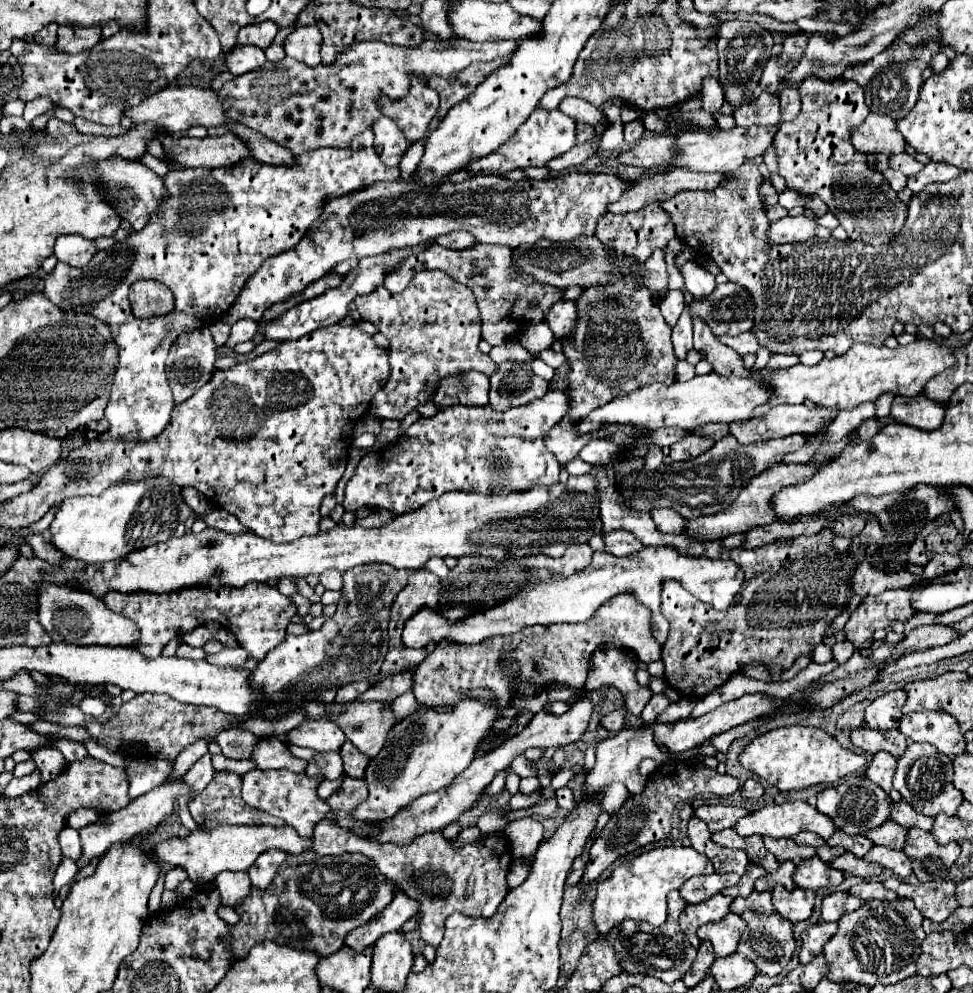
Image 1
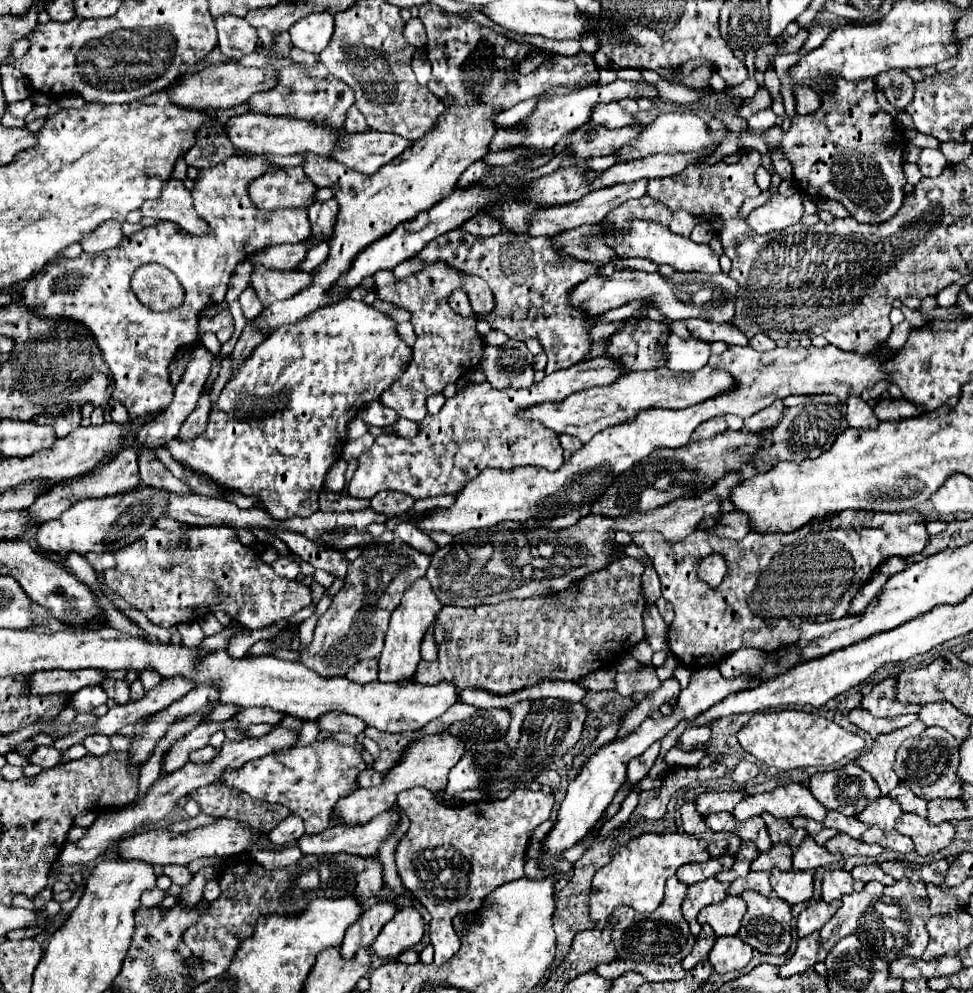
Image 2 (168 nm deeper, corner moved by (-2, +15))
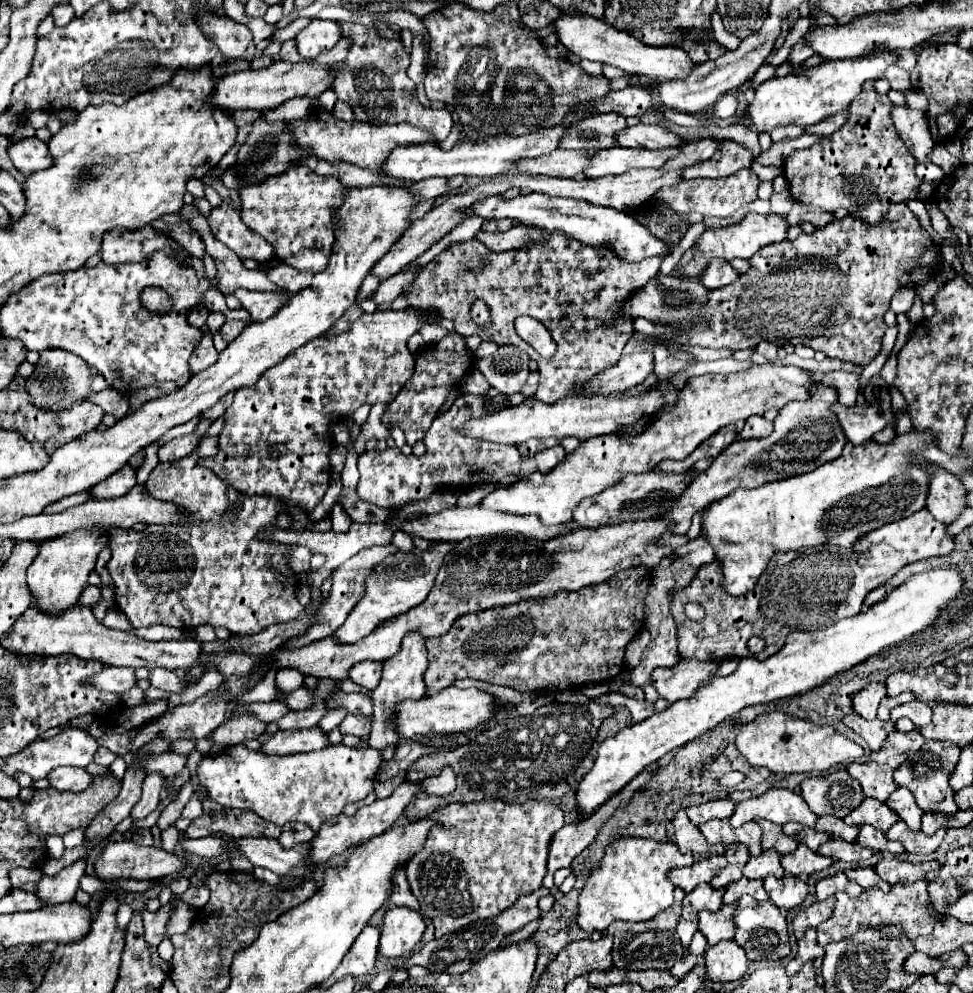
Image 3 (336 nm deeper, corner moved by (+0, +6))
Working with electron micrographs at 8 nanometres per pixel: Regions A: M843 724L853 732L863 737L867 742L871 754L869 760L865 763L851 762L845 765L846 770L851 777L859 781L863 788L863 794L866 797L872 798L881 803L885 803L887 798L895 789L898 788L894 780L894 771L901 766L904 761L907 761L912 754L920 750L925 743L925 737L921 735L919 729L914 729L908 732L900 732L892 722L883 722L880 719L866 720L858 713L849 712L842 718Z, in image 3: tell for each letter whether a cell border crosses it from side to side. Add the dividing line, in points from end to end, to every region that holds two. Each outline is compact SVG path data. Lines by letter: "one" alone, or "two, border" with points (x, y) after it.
A: two, border (895, 730), (882, 742), (879, 748), (871, 752)

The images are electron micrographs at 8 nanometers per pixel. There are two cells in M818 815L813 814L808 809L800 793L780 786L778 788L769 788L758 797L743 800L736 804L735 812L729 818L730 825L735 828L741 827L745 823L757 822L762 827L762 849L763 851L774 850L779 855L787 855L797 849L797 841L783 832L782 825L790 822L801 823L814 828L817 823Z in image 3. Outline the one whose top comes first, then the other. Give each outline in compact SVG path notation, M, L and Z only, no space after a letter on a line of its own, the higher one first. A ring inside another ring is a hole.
M780 786L769 788L758 797L737 803L735 812L728 821L732 827L739 828L758 819L765 819L777 825L796 822L814 828L818 815L808 809L800 793Z
M758 819L756 822L762 827L763 851L774 850L783 856L797 849L797 841L783 832L782 825L771 823L765 819Z

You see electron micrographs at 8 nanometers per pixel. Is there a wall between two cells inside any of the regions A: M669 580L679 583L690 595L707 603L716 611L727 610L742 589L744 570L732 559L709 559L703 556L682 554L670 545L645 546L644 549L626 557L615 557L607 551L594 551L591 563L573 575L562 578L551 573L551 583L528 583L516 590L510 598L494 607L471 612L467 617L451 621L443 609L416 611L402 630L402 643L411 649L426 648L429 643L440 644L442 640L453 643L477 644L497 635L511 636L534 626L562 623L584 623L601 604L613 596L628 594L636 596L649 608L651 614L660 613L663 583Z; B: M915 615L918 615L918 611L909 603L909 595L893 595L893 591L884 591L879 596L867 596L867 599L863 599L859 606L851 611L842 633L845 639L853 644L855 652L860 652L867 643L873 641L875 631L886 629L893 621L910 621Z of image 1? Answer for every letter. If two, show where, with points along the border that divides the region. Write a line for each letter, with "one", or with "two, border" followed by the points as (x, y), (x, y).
A: one
B: one

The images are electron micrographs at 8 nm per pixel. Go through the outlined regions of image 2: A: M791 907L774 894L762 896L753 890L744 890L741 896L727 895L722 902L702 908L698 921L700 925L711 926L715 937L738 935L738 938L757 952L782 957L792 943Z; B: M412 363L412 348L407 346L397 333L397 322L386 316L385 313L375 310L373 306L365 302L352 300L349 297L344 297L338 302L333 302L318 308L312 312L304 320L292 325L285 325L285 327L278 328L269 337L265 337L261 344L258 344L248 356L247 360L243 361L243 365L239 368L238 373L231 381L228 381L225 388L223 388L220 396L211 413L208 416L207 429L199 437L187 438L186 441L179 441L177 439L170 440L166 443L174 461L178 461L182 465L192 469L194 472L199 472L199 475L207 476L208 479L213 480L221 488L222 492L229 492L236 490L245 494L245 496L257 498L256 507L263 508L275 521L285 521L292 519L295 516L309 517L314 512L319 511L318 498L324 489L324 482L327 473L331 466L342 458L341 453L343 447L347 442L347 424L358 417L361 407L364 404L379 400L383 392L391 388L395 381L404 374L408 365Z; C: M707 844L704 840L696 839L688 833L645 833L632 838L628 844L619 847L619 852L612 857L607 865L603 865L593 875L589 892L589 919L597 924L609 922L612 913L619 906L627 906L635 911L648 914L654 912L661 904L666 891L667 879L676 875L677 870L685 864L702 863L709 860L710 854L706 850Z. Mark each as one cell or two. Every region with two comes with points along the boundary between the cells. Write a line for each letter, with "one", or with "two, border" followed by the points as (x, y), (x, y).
A: two, border (742, 896), (746, 909), (740, 919), (738, 934)
B: one
C: one

